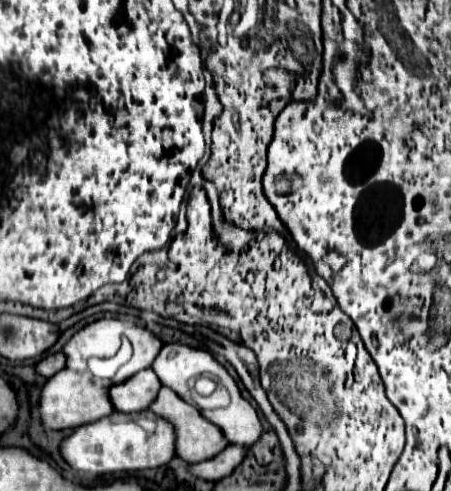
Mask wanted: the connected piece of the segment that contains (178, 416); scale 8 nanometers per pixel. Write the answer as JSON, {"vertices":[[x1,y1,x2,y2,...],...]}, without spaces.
{"vertices":[[167,386,161,388,157,400,153,402,151,410,155,414,161,414,163,418,169,418,175,426,175,432,177,432,177,456,191,462,191,464,197,464,197,462,203,462,203,460,209,460,213,456,217,456,219,452,223,452,227,446,229,446,229,440,225,438,225,434,221,432,219,426,213,426,197,406,191,406,187,402,183,402,177,394,173,394,173,390,169,390]]}

